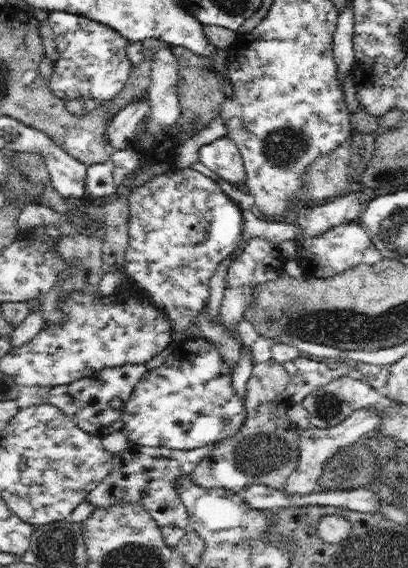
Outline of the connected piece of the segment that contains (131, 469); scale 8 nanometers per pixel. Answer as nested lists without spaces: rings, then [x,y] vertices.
[[[134,442],[125,447],[125,451],[113,455],[113,467],[109,475],[102,479],[101,483],[87,495],[87,502],[94,506],[109,507],[115,505],[117,501],[123,503],[138,503],[151,514],[160,528],[165,525],[176,525],[183,529],[188,529],[190,519],[185,504],[181,501],[180,495],[175,488],[177,479],[181,475],[189,475],[195,465],[206,458],[217,443],[209,444],[197,449],[177,450],[168,447],[143,447]]]

